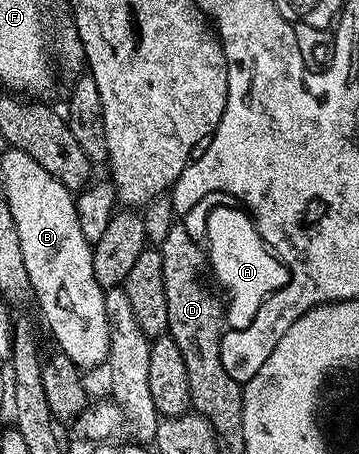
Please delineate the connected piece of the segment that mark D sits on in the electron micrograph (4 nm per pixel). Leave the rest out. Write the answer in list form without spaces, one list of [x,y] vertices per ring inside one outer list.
[[[182,225],[169,229],[169,237],[161,244],[165,273],[165,305],[169,305],[168,332],[177,341],[181,357],[185,357],[185,373],[189,373],[192,408],[205,415],[217,429],[242,428],[243,389],[225,373],[221,337],[225,330],[225,303],[216,278],[211,274],[211,261],[204,244],[199,243]]]

